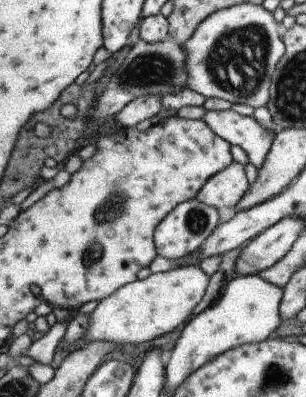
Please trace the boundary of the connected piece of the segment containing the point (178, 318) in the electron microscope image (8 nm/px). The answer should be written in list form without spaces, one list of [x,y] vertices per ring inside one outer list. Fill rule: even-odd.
[[[196,264],[174,267],[159,273],[150,273],[142,280],[136,279],[131,283],[126,283],[110,296],[98,301],[94,310],[88,314],[90,324],[83,338],[88,342],[108,341],[121,346],[123,344],[140,344],[140,342],[148,342],[148,340],[154,340],[158,336],[164,336],[164,334],[172,332],[178,324],[186,322],[186,318],[190,316],[194,305],[198,304],[198,301],[203,297],[209,278],[210,276],[205,274]]]

